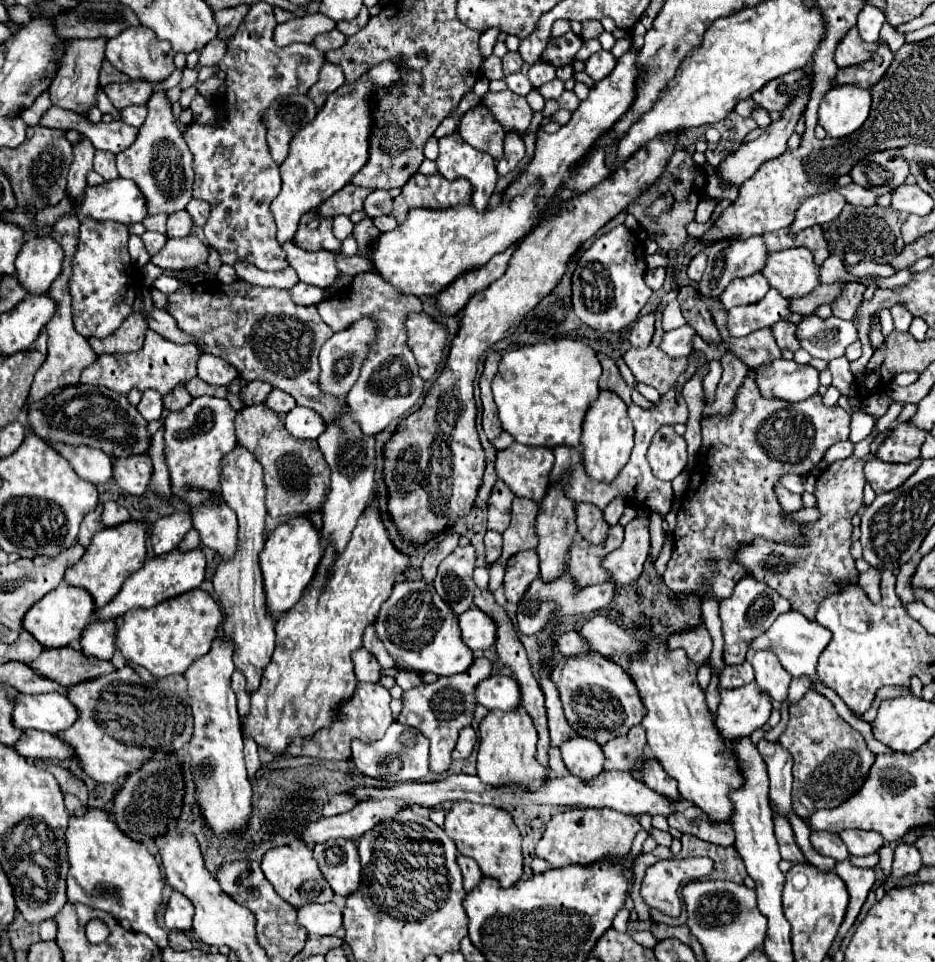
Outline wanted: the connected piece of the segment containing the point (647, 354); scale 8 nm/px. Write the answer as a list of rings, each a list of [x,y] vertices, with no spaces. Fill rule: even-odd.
[[[648,345],[646,349],[628,349],[624,353],[626,365],[632,369],[638,383],[654,387],[660,395],[678,383],[680,373],[686,371],[688,359],[668,359],[660,347]]]

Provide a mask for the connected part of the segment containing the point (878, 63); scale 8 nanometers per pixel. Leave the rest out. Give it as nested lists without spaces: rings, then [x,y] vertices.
[[[882,43],[878,49],[880,51],[876,51],[876,55],[868,63],[844,67],[842,71],[838,71],[840,75],[836,77],[836,85],[852,83],[852,85],[858,85],[862,89],[874,87],[886,75],[888,67],[892,65],[892,59],[894,59],[894,55],[890,53],[886,43]]]

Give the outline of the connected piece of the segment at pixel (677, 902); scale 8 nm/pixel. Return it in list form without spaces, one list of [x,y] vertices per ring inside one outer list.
[[[668,859],[652,865],[646,871],[642,885],[642,899],[648,907],[658,909],[664,915],[680,917],[682,895],[680,889],[684,881],[694,881],[694,877],[706,877],[712,873],[712,859]]]

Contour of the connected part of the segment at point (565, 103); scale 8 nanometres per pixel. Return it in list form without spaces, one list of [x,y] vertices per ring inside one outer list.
[[[564,91],[558,99],[558,109],[568,109],[568,111],[576,111],[576,107],[580,105],[580,99],[576,97],[574,91]]]

